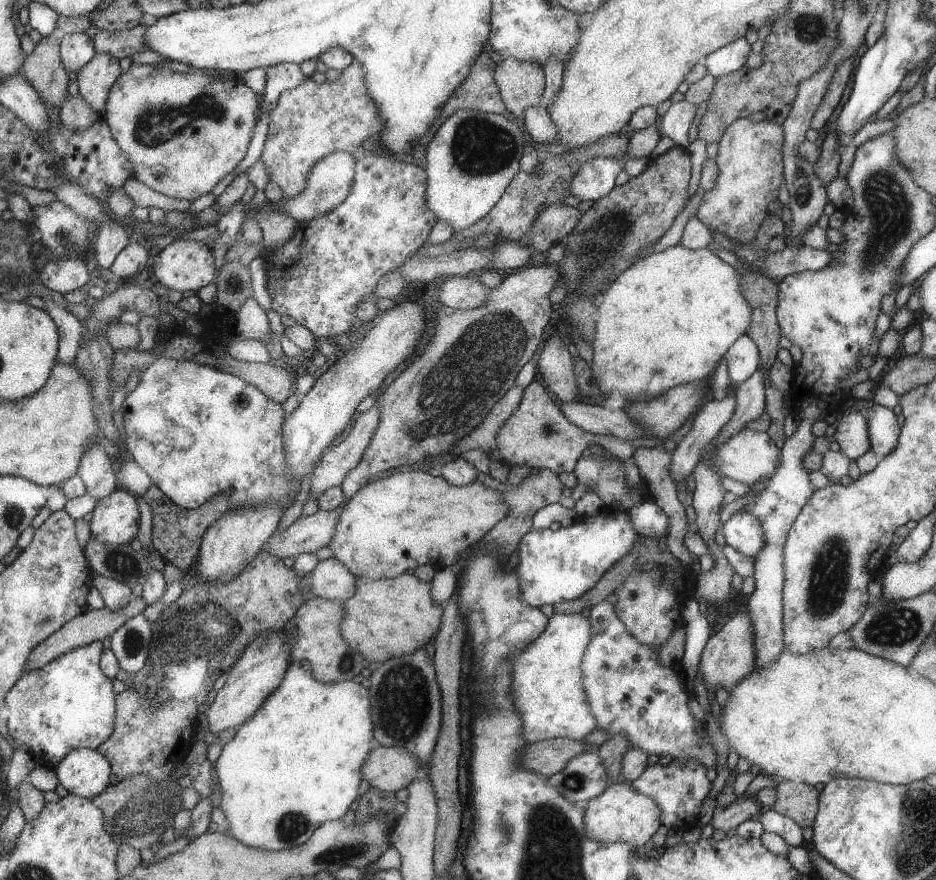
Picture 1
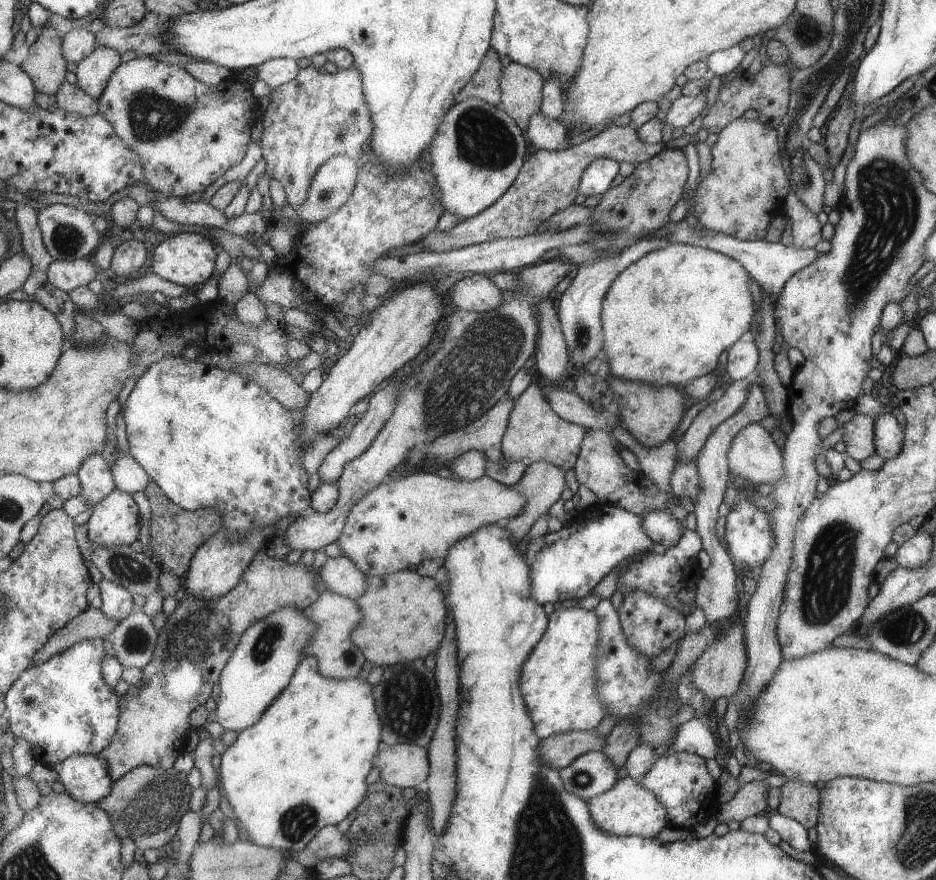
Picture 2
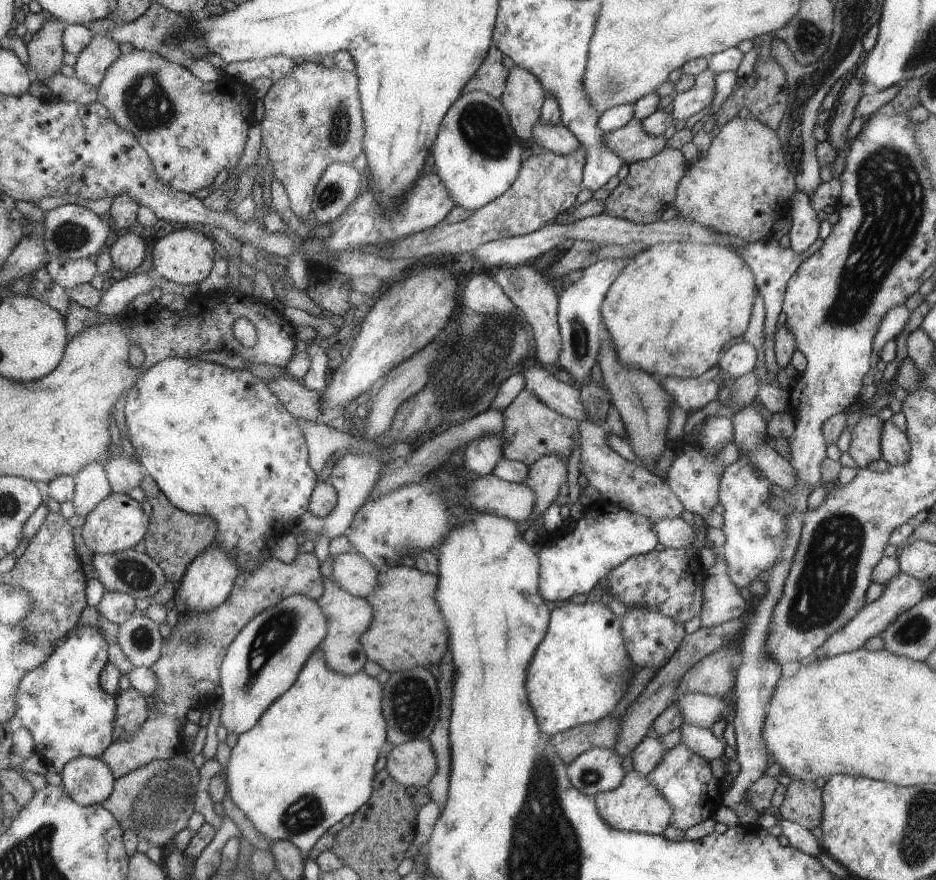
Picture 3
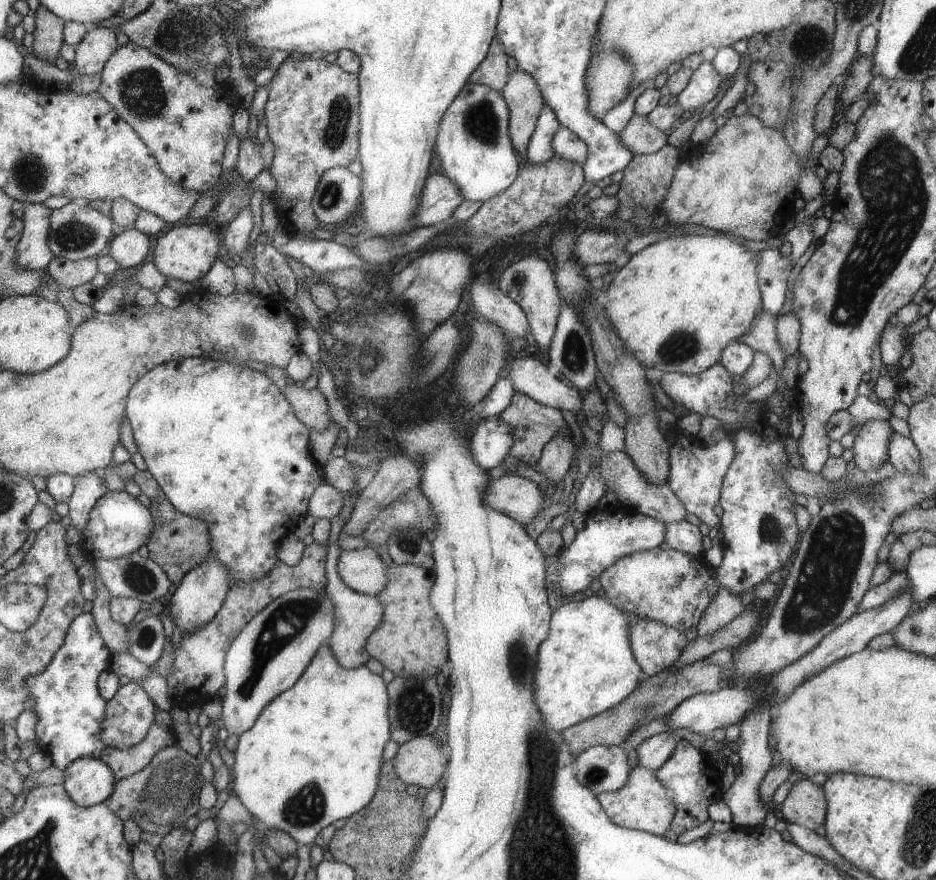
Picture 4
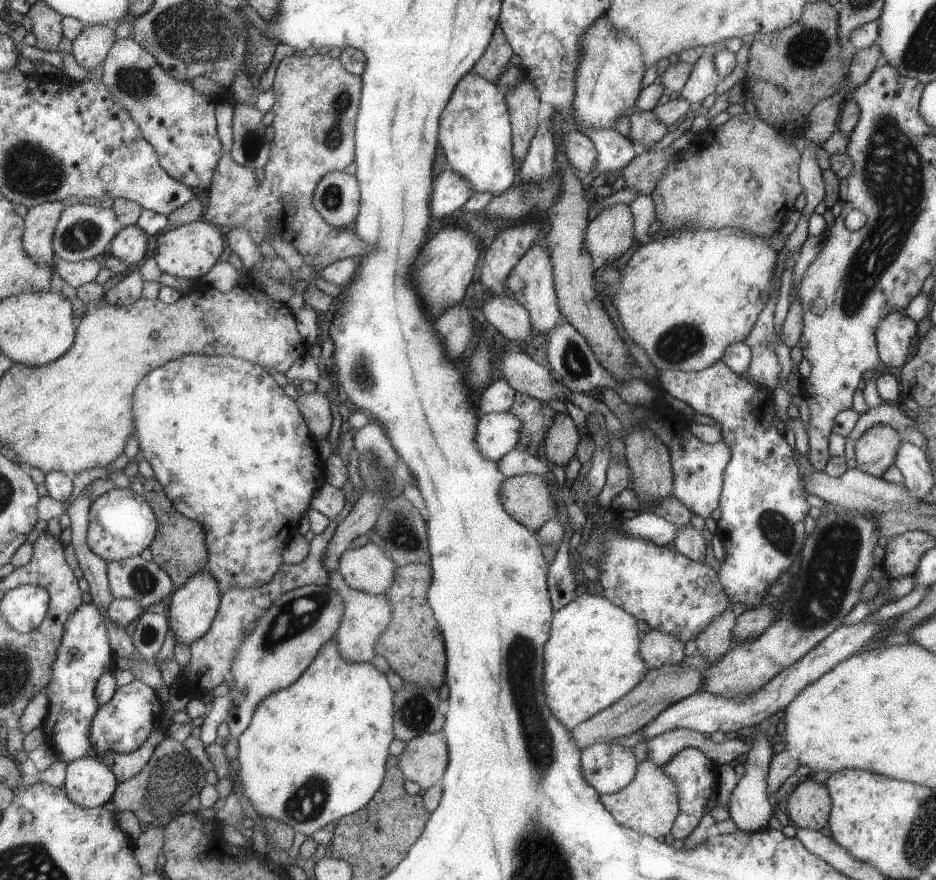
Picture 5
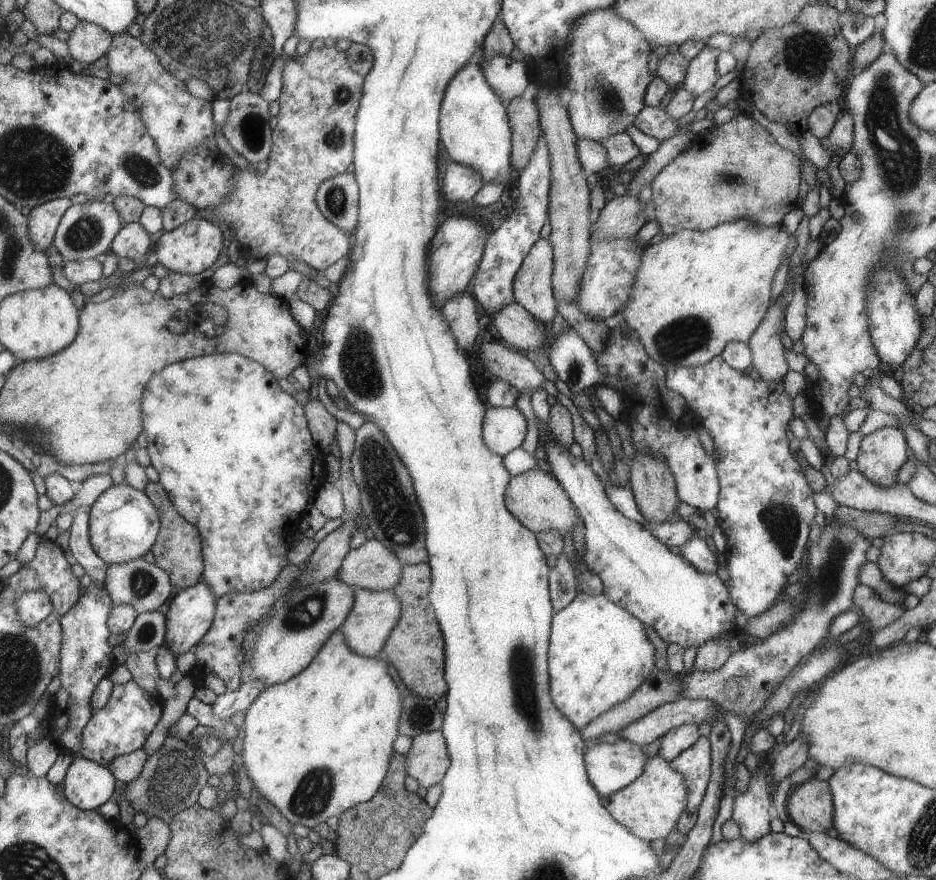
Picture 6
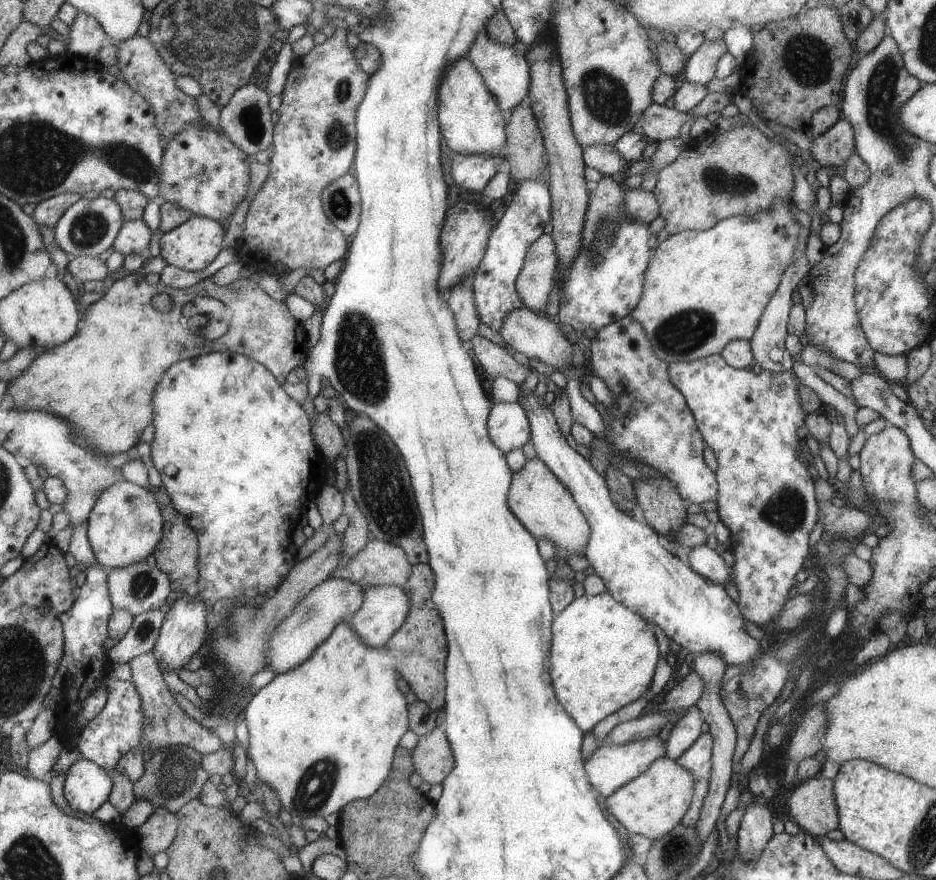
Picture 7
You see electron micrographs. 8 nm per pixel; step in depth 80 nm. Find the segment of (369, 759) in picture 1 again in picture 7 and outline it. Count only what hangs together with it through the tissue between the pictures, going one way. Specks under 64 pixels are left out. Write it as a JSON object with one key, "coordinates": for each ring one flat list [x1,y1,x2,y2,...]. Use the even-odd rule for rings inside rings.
{"coordinates":[[443,727,418,737,412,752,415,772,430,785,442,784,454,768,454,755]]}

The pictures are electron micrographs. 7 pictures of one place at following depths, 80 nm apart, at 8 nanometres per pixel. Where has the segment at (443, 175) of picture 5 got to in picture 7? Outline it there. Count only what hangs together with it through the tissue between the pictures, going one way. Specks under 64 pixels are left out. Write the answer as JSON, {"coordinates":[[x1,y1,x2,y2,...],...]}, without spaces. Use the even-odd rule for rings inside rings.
{"coordinates":[[454,154,451,163,453,184,471,192,480,192,497,173,502,160,497,155,458,155]]}

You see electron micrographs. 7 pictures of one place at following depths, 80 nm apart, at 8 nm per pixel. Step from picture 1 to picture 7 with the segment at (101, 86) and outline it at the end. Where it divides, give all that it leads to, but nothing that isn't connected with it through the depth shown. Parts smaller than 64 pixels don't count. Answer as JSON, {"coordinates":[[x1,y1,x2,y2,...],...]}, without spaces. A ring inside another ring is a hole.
{"coordinates":[[81,11,70,30,66,38,69,54,94,61,108,36,106,28,93,15]]}

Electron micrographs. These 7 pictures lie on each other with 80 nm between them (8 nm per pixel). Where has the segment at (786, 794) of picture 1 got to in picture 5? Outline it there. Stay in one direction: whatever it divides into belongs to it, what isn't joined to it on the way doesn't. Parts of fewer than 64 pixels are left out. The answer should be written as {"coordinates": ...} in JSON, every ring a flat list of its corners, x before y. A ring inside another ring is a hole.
{"coordinates":[[812,775,801,782,785,796,781,809,795,828,819,831,827,824,832,800,824,783,817,788]]}

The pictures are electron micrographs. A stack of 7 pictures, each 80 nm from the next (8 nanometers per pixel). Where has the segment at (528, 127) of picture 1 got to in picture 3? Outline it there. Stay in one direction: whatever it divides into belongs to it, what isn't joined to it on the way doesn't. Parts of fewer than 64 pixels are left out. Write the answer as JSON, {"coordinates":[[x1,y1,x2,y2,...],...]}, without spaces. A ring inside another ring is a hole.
{"coordinates":[[539,120,534,124,531,139,537,141,543,150,560,155,572,153,580,145,575,135,560,122,550,125]]}

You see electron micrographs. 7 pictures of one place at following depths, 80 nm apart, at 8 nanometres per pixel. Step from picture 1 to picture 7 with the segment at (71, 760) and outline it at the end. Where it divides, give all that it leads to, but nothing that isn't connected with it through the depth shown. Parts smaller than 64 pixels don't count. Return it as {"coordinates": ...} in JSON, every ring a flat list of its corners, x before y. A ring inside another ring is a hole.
{"coordinates":[[83,758,66,772,63,791,71,808,90,815,110,800,114,784,112,772]]}

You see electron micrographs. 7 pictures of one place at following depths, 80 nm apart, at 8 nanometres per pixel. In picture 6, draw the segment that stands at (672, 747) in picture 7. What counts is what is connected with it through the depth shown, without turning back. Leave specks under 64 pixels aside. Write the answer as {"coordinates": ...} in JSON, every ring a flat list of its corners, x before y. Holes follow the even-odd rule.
{"coordinates":[[683,723,681,726,670,728,662,736,656,754,668,762,689,748,700,737,697,725,693,723]]}

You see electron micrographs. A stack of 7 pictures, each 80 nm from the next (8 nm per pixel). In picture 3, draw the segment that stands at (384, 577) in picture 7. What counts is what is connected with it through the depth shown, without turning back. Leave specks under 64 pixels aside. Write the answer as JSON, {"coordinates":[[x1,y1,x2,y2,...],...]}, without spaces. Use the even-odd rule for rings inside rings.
{"coordinates":[[349,552,335,556,332,562,332,577,345,592,363,597,374,591,378,584,379,571,360,554]]}

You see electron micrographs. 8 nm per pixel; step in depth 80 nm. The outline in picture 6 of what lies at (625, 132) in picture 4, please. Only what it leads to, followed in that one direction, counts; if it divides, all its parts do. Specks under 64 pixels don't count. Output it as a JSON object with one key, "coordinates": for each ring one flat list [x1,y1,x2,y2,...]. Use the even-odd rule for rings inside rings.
{"coordinates":[[644,106,633,122,638,130,657,140,665,140,676,134,677,119,670,117,664,108]]}

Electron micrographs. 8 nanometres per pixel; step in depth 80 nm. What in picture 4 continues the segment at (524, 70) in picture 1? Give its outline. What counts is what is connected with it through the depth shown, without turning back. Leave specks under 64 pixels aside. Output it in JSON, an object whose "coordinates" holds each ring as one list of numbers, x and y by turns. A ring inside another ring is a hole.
{"coordinates":[[515,70,501,90,509,108,510,139,516,151,525,152,544,107,537,82,523,70]]}

